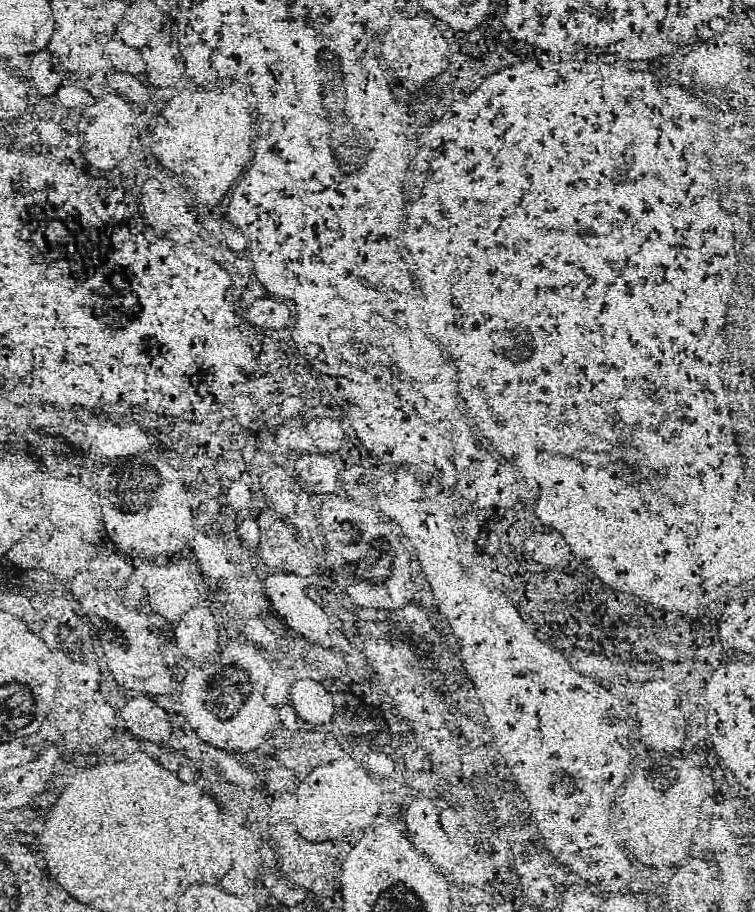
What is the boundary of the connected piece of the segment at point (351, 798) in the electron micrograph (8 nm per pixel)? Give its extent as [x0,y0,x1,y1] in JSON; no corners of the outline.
[292,758,384,850]

